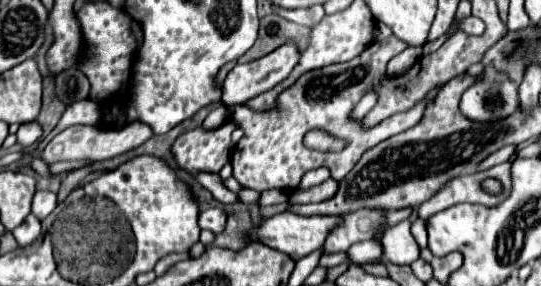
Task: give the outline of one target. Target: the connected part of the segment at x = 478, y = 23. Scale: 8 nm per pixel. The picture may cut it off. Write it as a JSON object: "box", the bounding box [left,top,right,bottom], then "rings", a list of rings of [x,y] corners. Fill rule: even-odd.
{"box":[454,16,484,34],"rings":[[[476,16],[456,20],[454,26],[456,26],[456,32],[466,32],[466,34],[482,34],[484,32],[484,22]]]}

